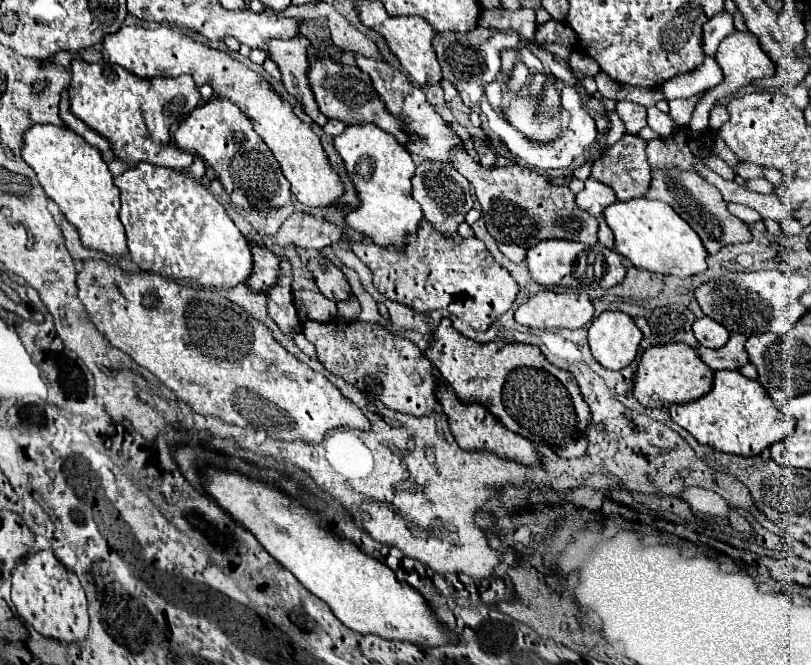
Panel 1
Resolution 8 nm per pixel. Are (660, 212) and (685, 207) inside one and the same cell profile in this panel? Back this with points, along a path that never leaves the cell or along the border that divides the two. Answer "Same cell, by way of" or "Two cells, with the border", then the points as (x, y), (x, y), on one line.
Two cells, with the border (646, 196), (651, 200), (667, 202), (669, 206), (672, 206), (675, 212), (697, 232), (702, 243)

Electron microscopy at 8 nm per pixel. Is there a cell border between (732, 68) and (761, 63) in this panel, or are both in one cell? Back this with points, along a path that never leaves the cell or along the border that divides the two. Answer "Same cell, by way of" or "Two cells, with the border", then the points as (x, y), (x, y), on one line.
Same cell, by way of (736, 54), (744, 48)

